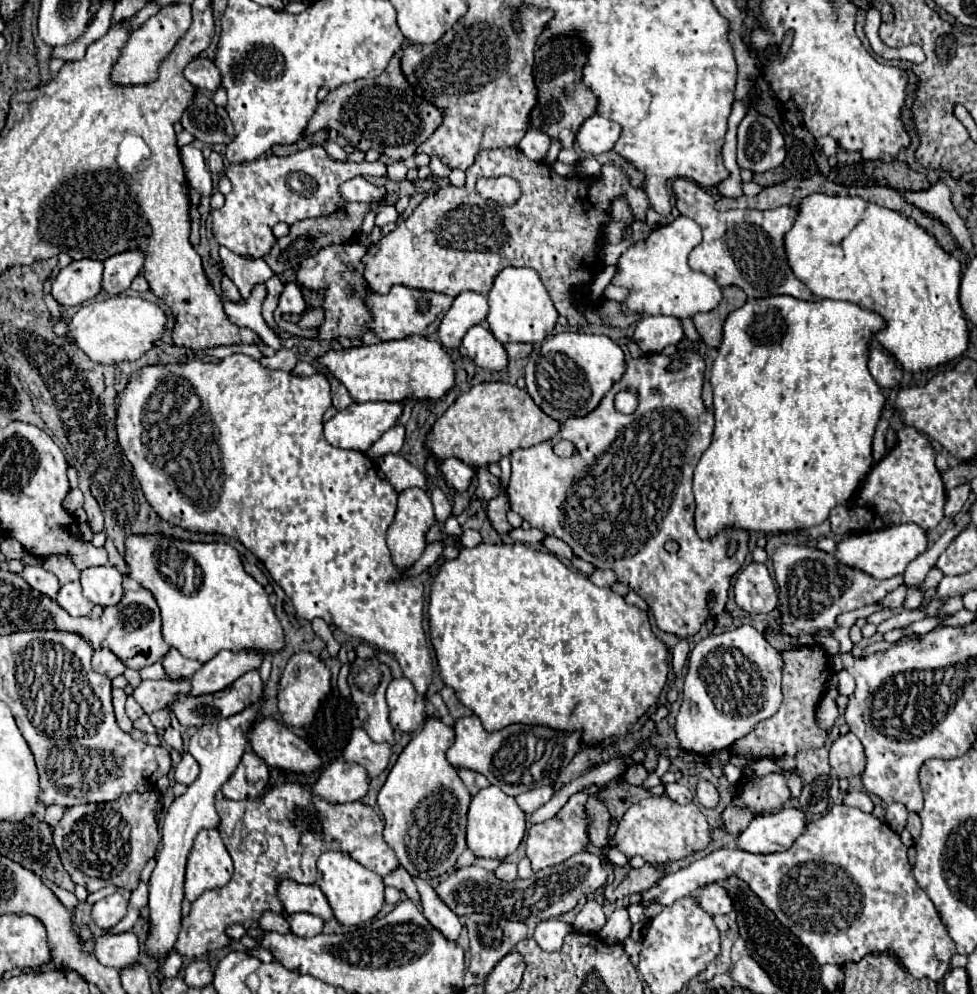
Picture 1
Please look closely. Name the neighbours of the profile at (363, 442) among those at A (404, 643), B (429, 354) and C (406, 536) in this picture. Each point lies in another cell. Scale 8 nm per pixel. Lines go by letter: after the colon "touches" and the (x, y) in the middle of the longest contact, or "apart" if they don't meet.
A: touches (339, 447)
B: touches (381, 400)
C: apart

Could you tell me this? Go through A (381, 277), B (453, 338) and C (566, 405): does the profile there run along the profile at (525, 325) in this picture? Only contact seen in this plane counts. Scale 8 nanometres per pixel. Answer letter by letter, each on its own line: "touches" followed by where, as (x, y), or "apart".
A: touches (538, 276)
B: touches (487, 306)
C: touches (543, 340)

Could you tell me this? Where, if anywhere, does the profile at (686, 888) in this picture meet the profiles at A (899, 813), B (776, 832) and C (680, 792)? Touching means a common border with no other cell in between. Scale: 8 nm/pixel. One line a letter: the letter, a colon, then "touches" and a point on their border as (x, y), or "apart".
A: touches (891, 828)
B: touches (776, 852)
C: apart

